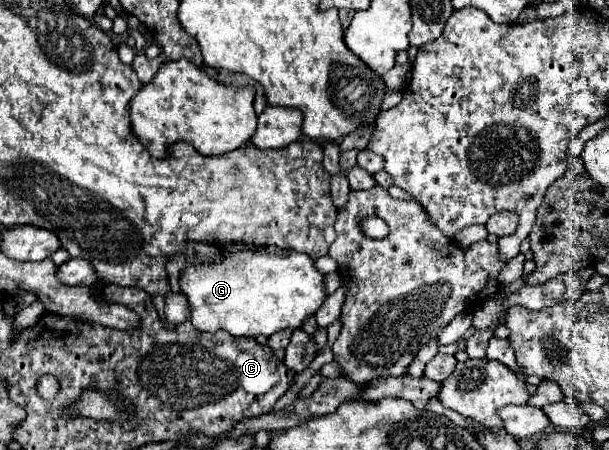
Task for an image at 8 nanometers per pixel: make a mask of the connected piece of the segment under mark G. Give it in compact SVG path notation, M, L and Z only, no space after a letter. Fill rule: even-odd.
M231 244L229 250L221 250L219 262L201 262L187 264L181 272L181 290L189 304L189 320L197 330L217 332L225 330L231 336L271 336L283 328L301 328L303 320L315 314L325 300L323 274L315 268L315 262L307 254L295 250L283 250L277 246L249 246L249 244Z

